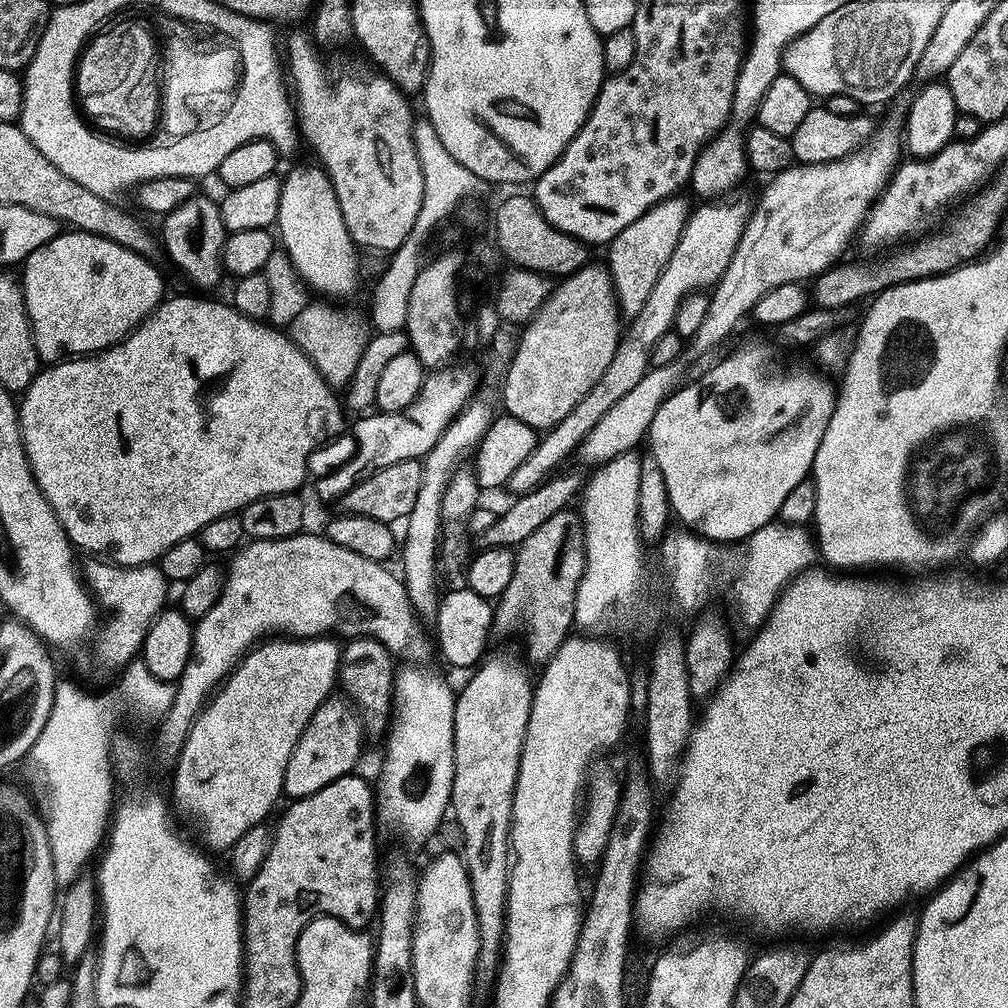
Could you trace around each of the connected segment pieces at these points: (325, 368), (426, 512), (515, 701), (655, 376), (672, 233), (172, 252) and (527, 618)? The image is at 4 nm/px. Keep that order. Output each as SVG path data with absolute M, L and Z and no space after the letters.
M310 302L298 313L298 316L292 320L288 327L288 335L291 340L299 346L301 350L308 356L309 360L319 373L322 374L323 378L333 388L344 388L346 387L351 377L353 376L356 366L361 359L361 354L364 350L364 345L368 339L368 332L365 332L361 322L356 318L352 312L337 312L336 309L326 305L329 303L320 302L324 304L315 304Z
M479 398L469 402L458 413L450 427L438 438L438 442L423 457L422 490L418 490L418 502L414 502L414 510L410 510L406 521L404 536L402 532L402 552L404 548L404 572L402 579L404 589L412 603L417 617L424 622L436 619L436 611L440 609L441 593L436 593L436 568L438 570L438 549L442 539L442 498L443 492L456 472L459 460L471 453L487 432L489 424L494 419L494 412L488 409L488 404Z
M489 655L471 673L468 685L464 689L459 689L454 706L454 786L452 787L452 803L450 805L451 815L456 815L456 824L460 827L460 832L464 835L464 852L462 859L464 865L468 867L468 877L472 887L472 897L474 898L474 910L478 918L478 934L480 935L480 949L478 950L478 962L476 963L476 979L482 985L491 985L498 975L498 969L502 959L502 949L504 947L504 926L508 918L508 874L510 871L510 837L512 834L512 803L514 802L514 786L518 778L518 762L522 758L522 746L526 738L526 726L530 718L530 706L532 705L532 694L534 691L534 676L528 673L529 665L523 659L515 660L512 656L492 656Z
M884 128L875 133L872 139L864 147L852 152L846 158L826 162L825 164L801 164L788 167L782 172L773 175L767 182L768 189L764 192L764 198L757 205L756 211L752 214L748 227L744 229L740 242L731 258L731 262L726 266L726 270L720 275L720 280L711 289L712 297L708 300L708 309L704 312L704 317L700 320L700 325L696 328L696 333L685 343L684 351L680 353L674 362L666 362L666 366L657 368L649 367L648 372L630 390L630 394L625 394L623 398L618 398L602 418L586 434L586 438L580 443L578 457L584 464L591 466L603 466L618 458L618 454L626 454L633 451L636 443L643 441L648 435L648 427L662 402L667 396L671 396L677 388L681 387L685 379L684 371L695 362L699 356L716 348L736 327L740 324L740 319L751 313L752 308L757 304L759 298L774 290L775 287L785 285L786 282L806 282L819 274L829 270L841 259L840 256L848 248L848 243L857 239L858 233L864 226L864 219L875 204L876 200L883 192L884 187L892 179L893 172L901 163L900 148L902 152L902 136L899 131L892 128Z
M674 195L668 200L658 202L642 218L630 222L622 234L618 234L606 246L608 261L606 267L612 277L612 289L616 291L616 303L625 317L631 318L646 306L646 298L650 298L650 290L654 290L654 282L666 270L666 262L670 262L683 230L687 226L690 205Z
M203 194L191 196L182 206L178 206L173 212L169 212L163 217L164 240L162 236L162 248L168 251L170 259L176 263L176 268L192 284L197 284L200 288L212 288L222 277L222 257L224 255L224 241L226 239L226 229L224 226L222 214L220 213L220 204L215 200L207 200Z
M565 510L547 518L538 530L518 545L515 554L510 582L494 604L494 628L500 633L532 627L528 636L527 659L533 665L543 666L556 653L558 646L568 639L576 624L576 593L580 590L580 579L584 577L584 567L588 564L588 551L584 548L584 522L579 511Z

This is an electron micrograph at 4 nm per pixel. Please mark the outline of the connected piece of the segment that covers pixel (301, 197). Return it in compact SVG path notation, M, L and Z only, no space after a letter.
M300 164L282 176L281 200L278 202L277 218L274 223L276 228L280 227L278 240L289 259L292 260L294 267L306 279L313 293L321 292L324 295L321 297L324 298L330 298L326 296L348 296L356 288L358 248L353 244L352 235L348 233L348 227L342 218L342 210L338 206L338 198L331 178L323 167L312 164Z

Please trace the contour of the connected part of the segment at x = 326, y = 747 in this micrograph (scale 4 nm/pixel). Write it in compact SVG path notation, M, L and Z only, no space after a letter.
M333 694L314 710L314 718L302 730L298 738L298 746L294 746L294 754L290 754L290 762L286 762L286 778L284 779L284 796L299 798L309 796L322 786L330 786L338 778L349 775L352 768L360 760L360 751L366 743L366 735L357 709L343 695Z

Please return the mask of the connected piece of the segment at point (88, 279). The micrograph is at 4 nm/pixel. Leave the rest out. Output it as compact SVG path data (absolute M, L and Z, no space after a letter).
M79 230L63 231L38 250L34 250L23 261L22 285L41 361L59 361L63 348L68 354L91 354L103 352L120 340L125 340L129 332L134 331L165 299L164 280L152 263L151 259L138 255L120 243Z

